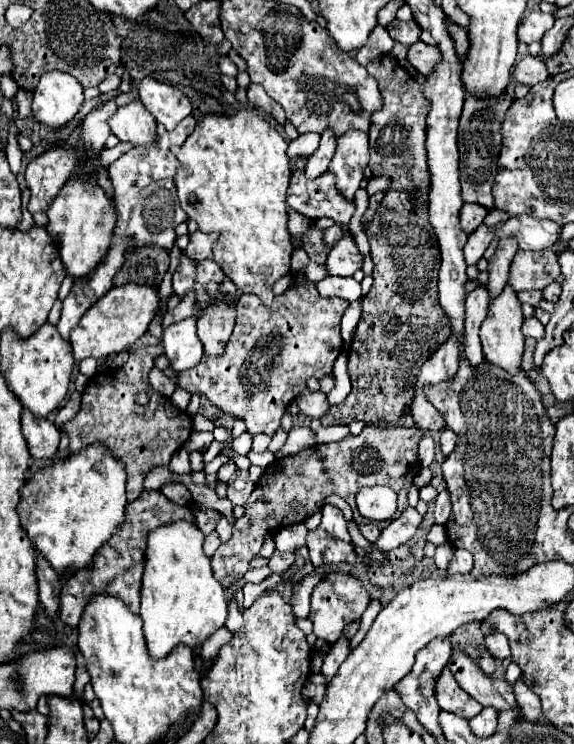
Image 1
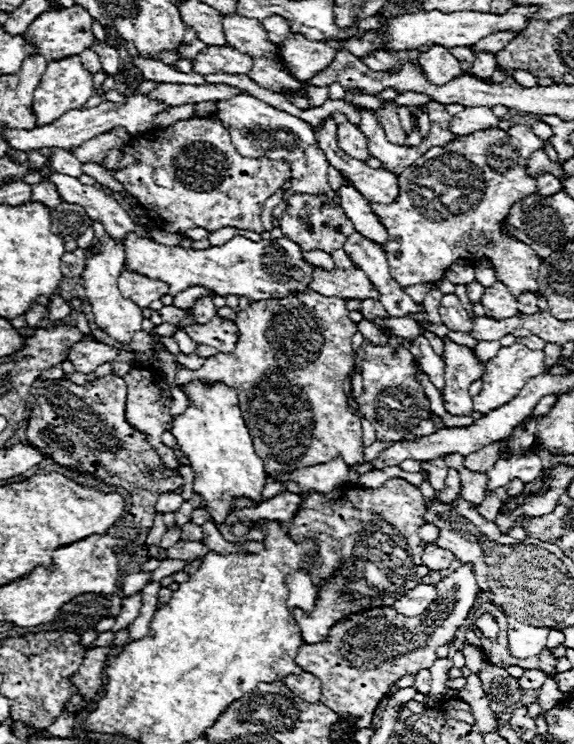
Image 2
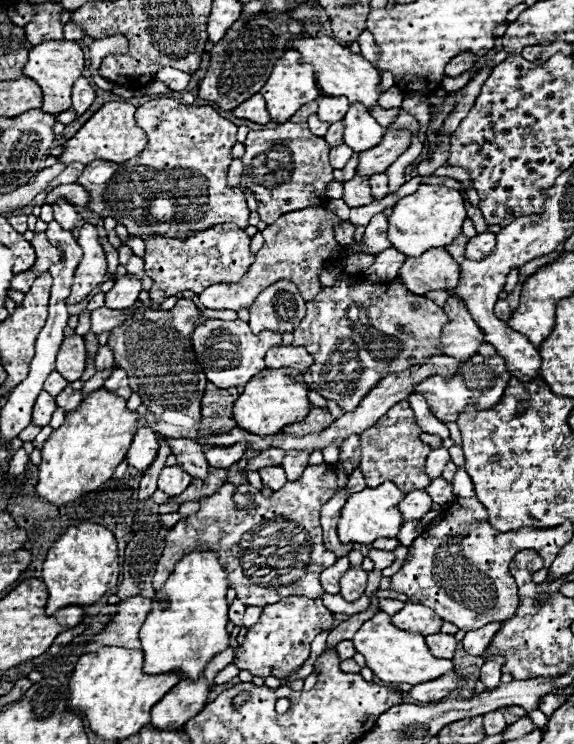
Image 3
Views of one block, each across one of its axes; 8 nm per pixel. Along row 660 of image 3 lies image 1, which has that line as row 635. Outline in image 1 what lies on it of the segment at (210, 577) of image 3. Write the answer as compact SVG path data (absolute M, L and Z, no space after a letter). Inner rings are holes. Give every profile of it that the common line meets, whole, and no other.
M172 522L148 534L146 566L140 588L142 630L152 658L164 658L176 644L200 646L208 634L226 622L224 586L214 578L210 556L204 554L204 534L192 522Z

